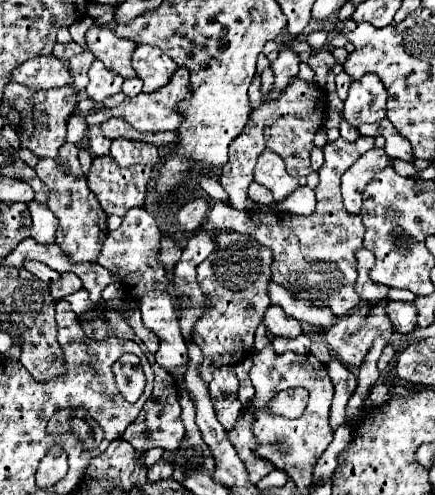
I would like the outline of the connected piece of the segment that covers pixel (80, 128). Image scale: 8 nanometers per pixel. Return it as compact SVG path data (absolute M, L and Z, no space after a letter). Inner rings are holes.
M73 114L67 122L67 142L79 144L83 140L83 134L87 132L87 122L85 116L81 114Z

